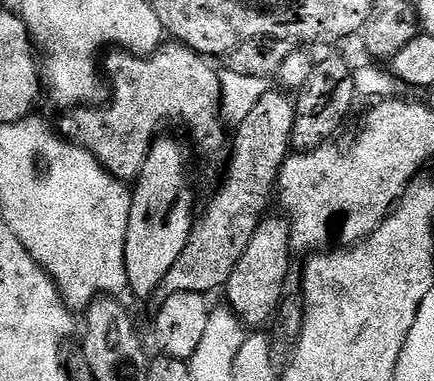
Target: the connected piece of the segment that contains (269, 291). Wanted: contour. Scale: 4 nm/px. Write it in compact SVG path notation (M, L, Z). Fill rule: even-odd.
M268 215L263 218L253 239L249 239L249 247L245 247L245 255L241 255L237 267L233 267L233 275L229 275L225 286L225 294L231 300L228 301L230 308L247 327L266 326L274 318L279 302L288 292L287 276L291 273L291 261L287 256L293 253L291 222L280 217Z

